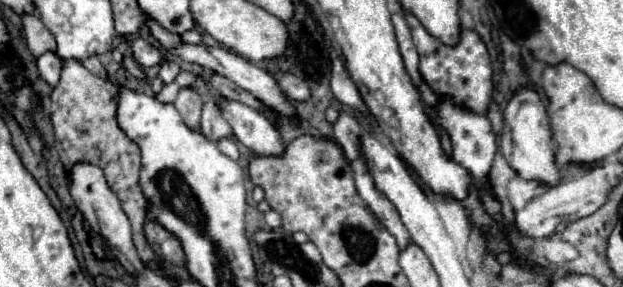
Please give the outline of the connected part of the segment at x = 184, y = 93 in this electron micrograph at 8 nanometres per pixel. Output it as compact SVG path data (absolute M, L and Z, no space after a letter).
M184 88L178 92L178 98L174 102L176 110L180 112L182 120L188 128L200 132L200 112L202 112L202 96L196 94L192 88Z

